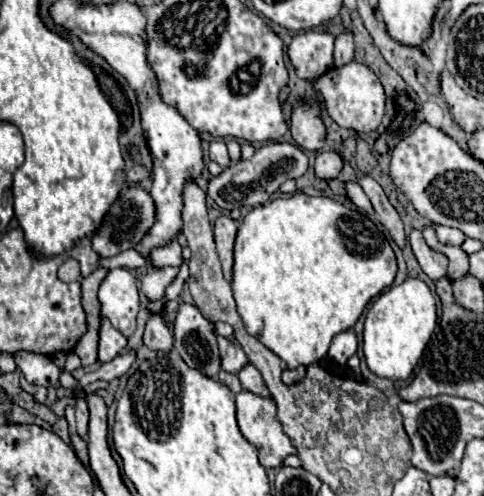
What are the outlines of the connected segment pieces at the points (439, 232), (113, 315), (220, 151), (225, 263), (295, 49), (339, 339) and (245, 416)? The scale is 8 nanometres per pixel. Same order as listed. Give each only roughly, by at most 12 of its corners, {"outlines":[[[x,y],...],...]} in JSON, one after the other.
{"outlines":[[[436,225],[442,245],[462,245],[466,239],[458,229]],[[112,269],[100,285],[102,317],[130,337],[140,309],[136,277]],[[222,141],[210,143],[210,159],[228,167],[230,157]],[[228,215],[214,221],[214,241],[226,281],[232,281],[232,249],[238,225]],[[292,37],[288,59],[300,79],[316,81],[334,67],[334,37]],[[354,331],[338,333],[332,339],[328,357],[336,363],[346,361],[356,353]],[[236,395],[236,421],[260,451],[260,465],[280,467],[296,453],[276,419],[274,399]]]}

